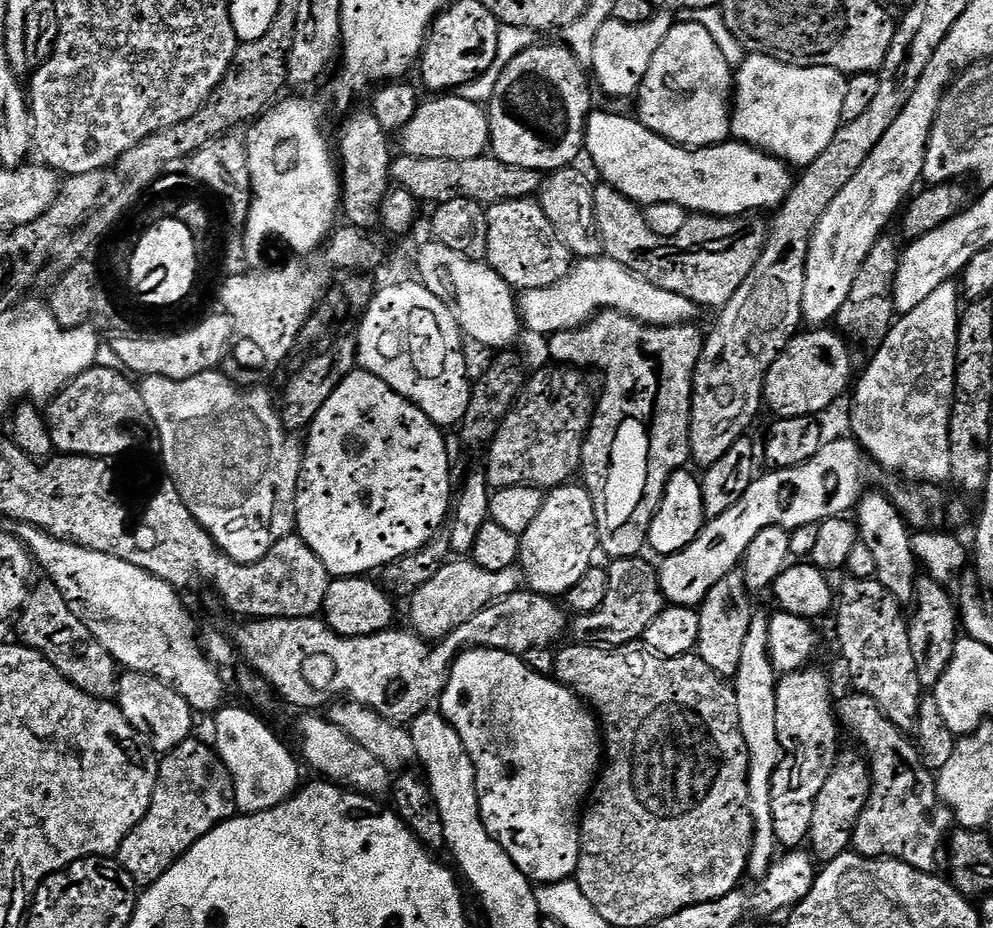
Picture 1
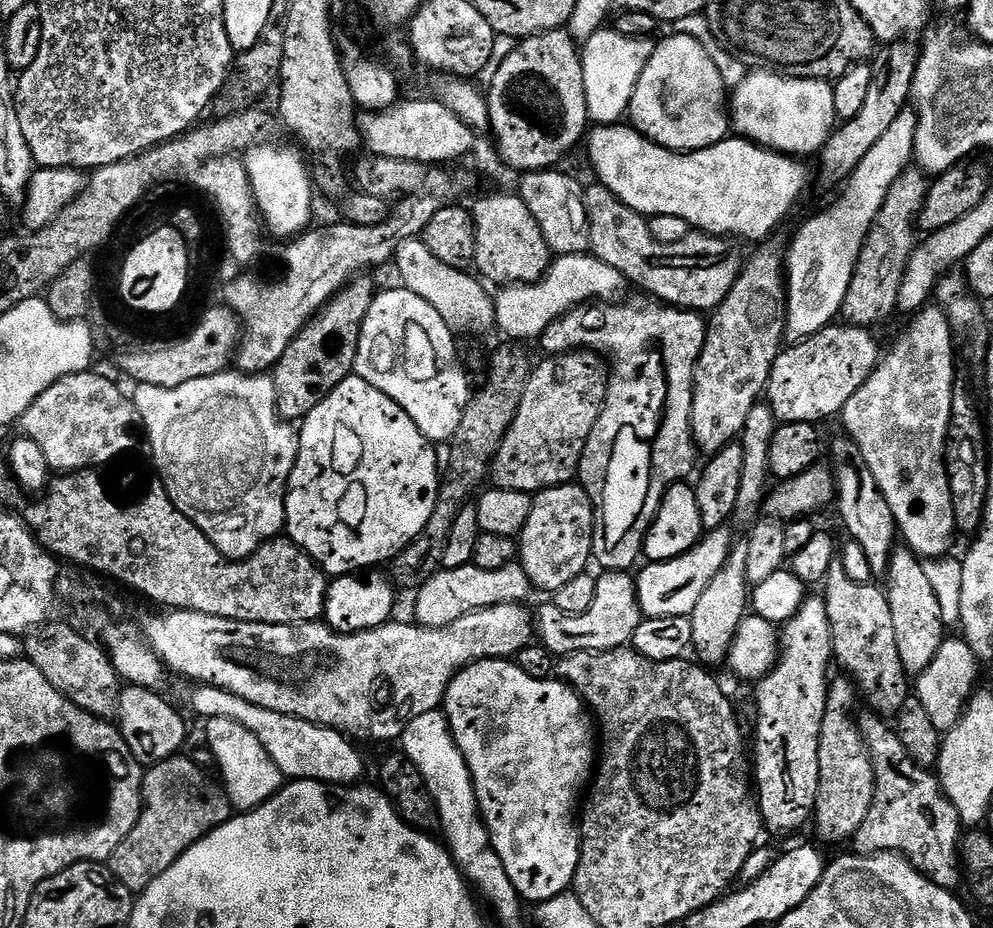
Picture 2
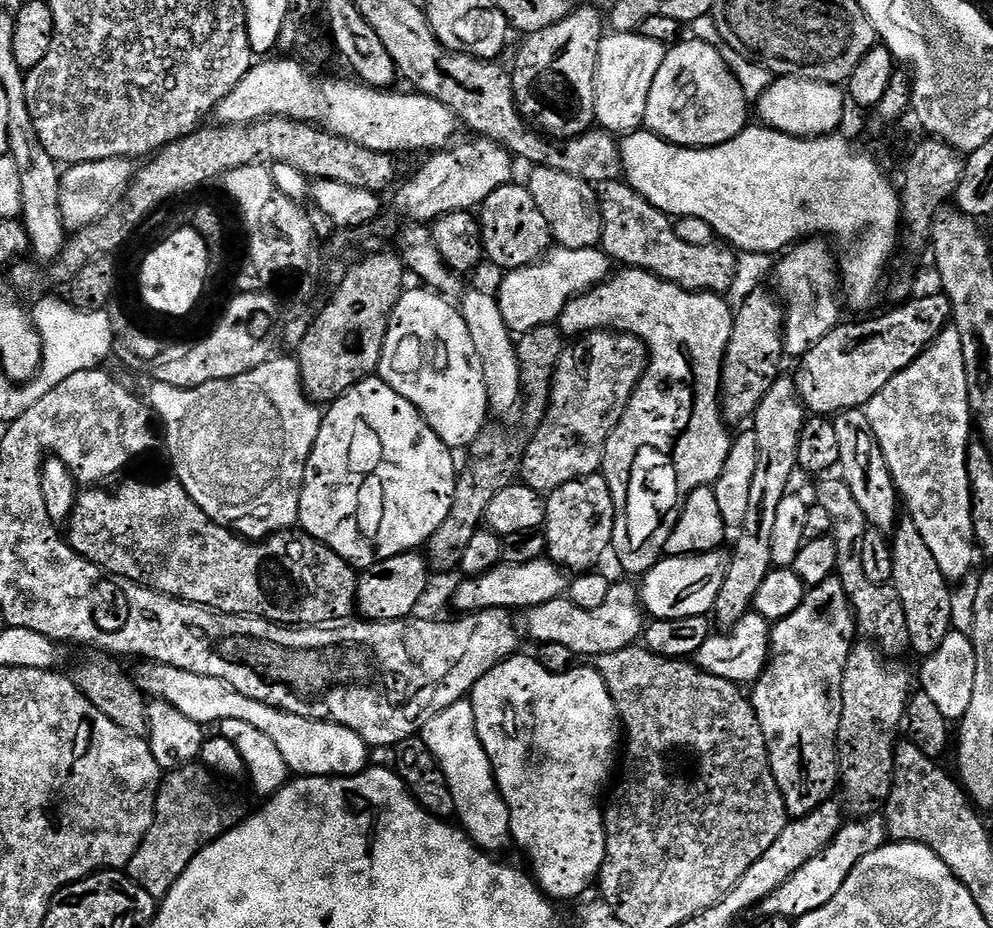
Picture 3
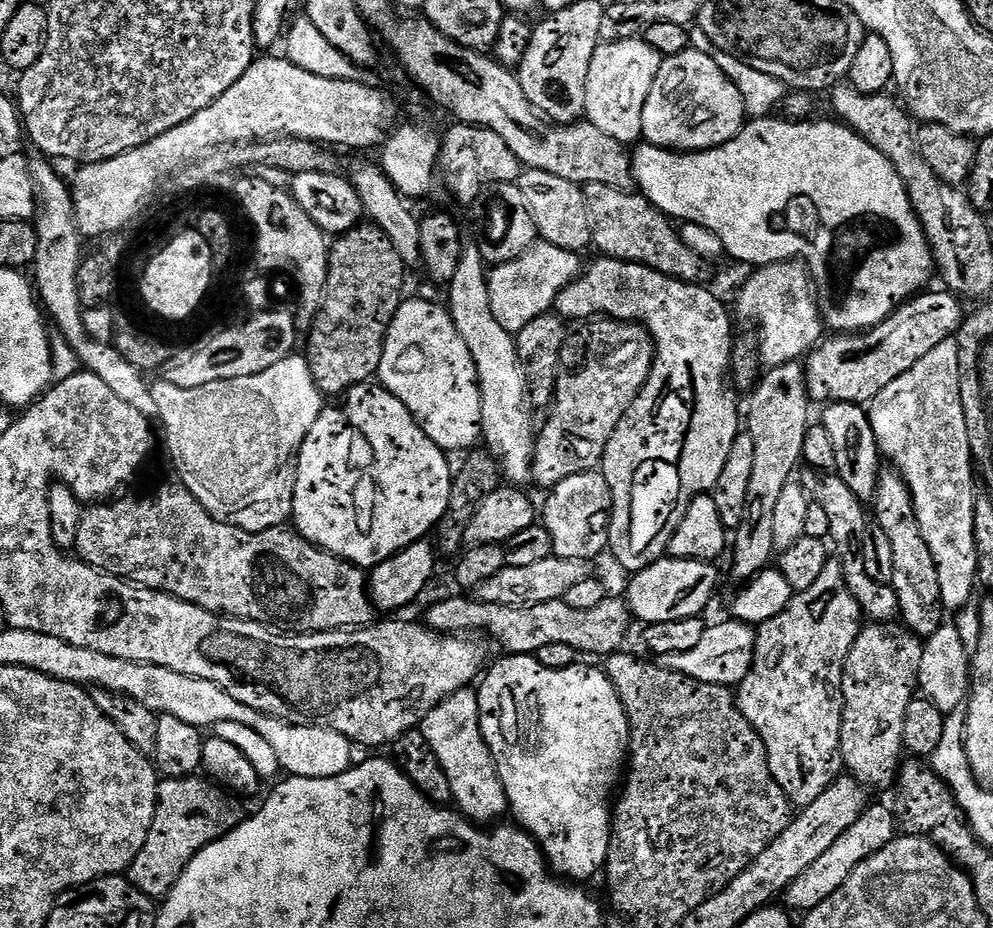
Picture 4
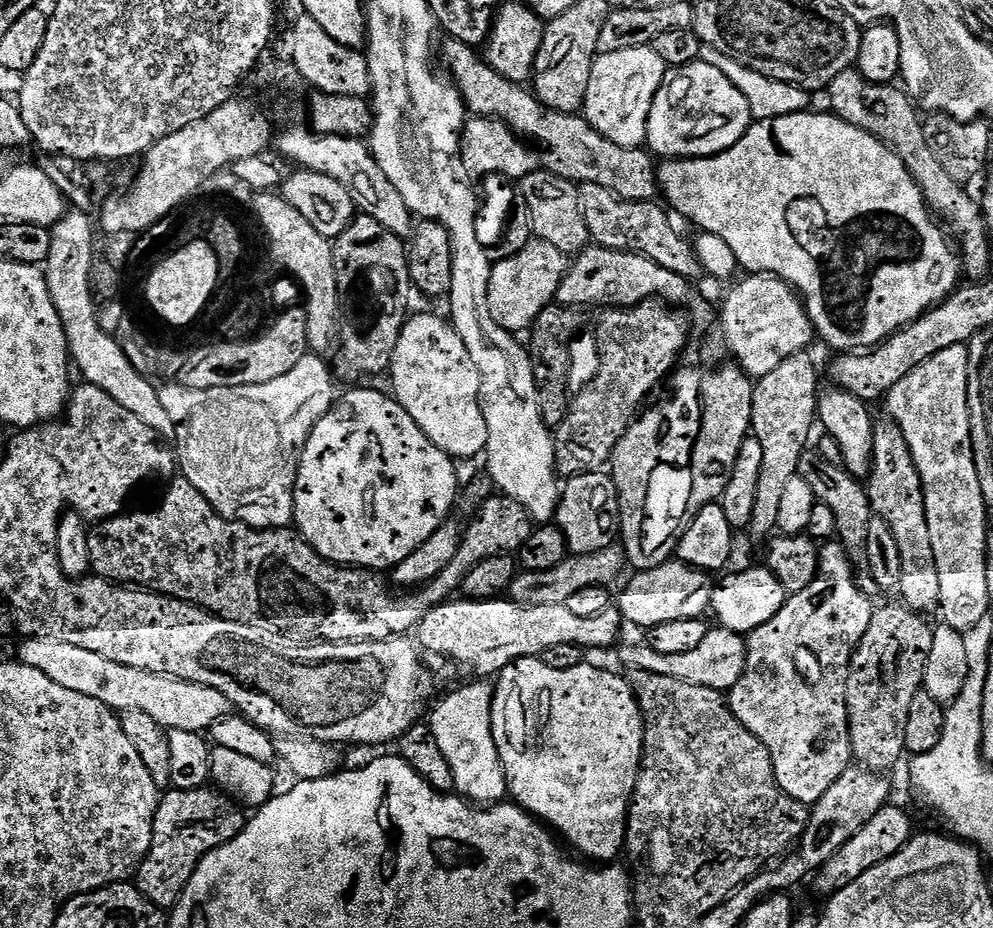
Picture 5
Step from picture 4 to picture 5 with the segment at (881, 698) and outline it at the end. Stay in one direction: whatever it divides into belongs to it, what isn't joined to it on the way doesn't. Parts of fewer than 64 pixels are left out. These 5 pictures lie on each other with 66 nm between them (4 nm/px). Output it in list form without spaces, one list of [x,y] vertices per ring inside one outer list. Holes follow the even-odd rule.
[[[895,602],[885,608],[877,607],[872,613],[872,621],[862,634],[852,659],[848,661],[844,682],[844,701],[848,707],[848,733],[852,747],[852,759],[859,767],[870,772],[887,773],[899,762],[904,750],[904,724],[908,721],[910,702],[921,695],[924,683],[924,667],[932,645],[933,625],[928,625],[923,615],[913,612],[907,604]]]

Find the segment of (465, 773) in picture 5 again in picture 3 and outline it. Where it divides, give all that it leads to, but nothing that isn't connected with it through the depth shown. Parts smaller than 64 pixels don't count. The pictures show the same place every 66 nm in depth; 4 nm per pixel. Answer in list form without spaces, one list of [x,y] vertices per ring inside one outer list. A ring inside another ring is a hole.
[[[467,699],[440,709],[422,728],[424,744],[444,771],[450,794],[454,794],[454,816],[460,819],[459,827],[477,849],[497,854],[510,844],[512,823],[504,795],[496,786],[496,775],[492,773],[492,763],[482,746],[480,734],[476,715]]]

